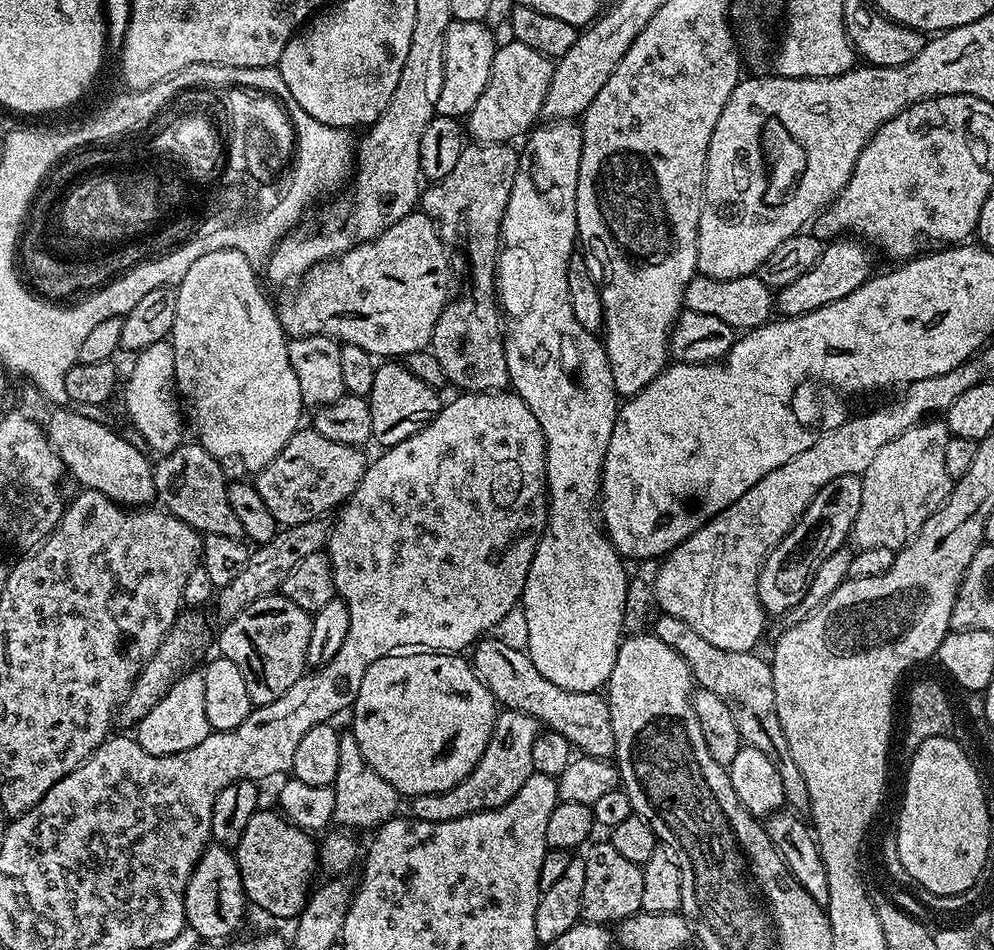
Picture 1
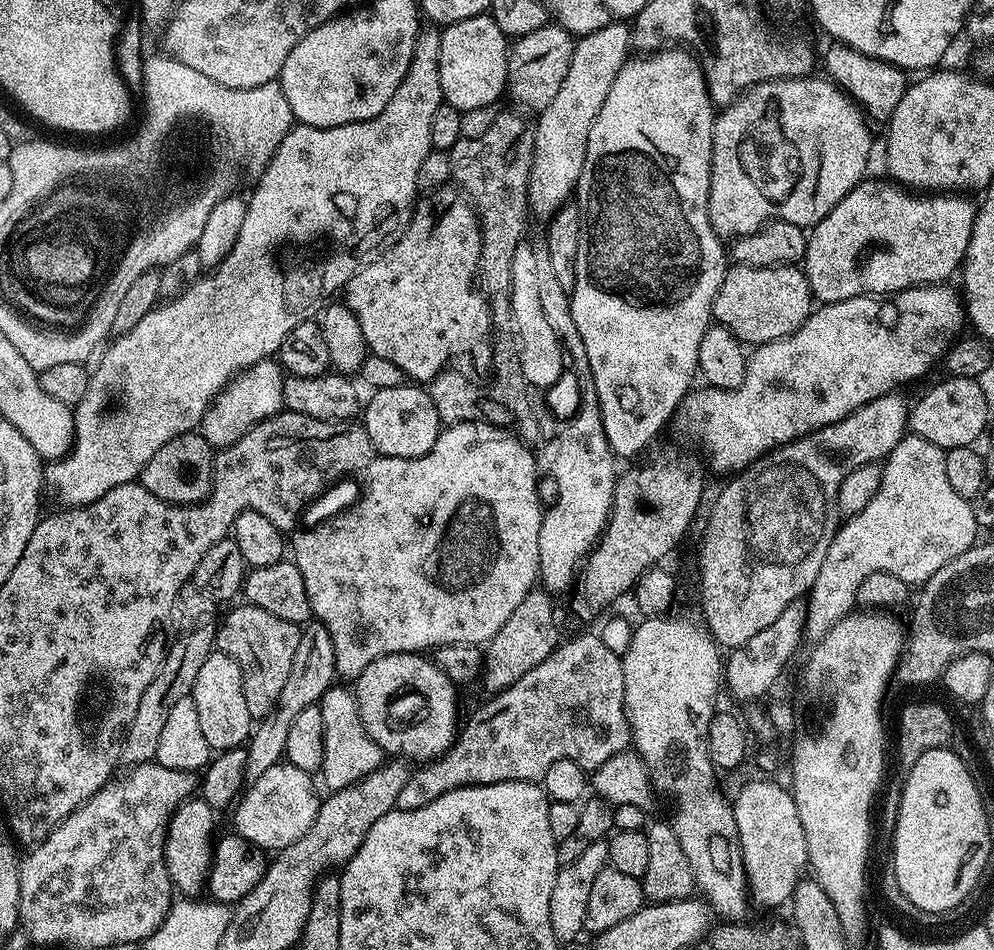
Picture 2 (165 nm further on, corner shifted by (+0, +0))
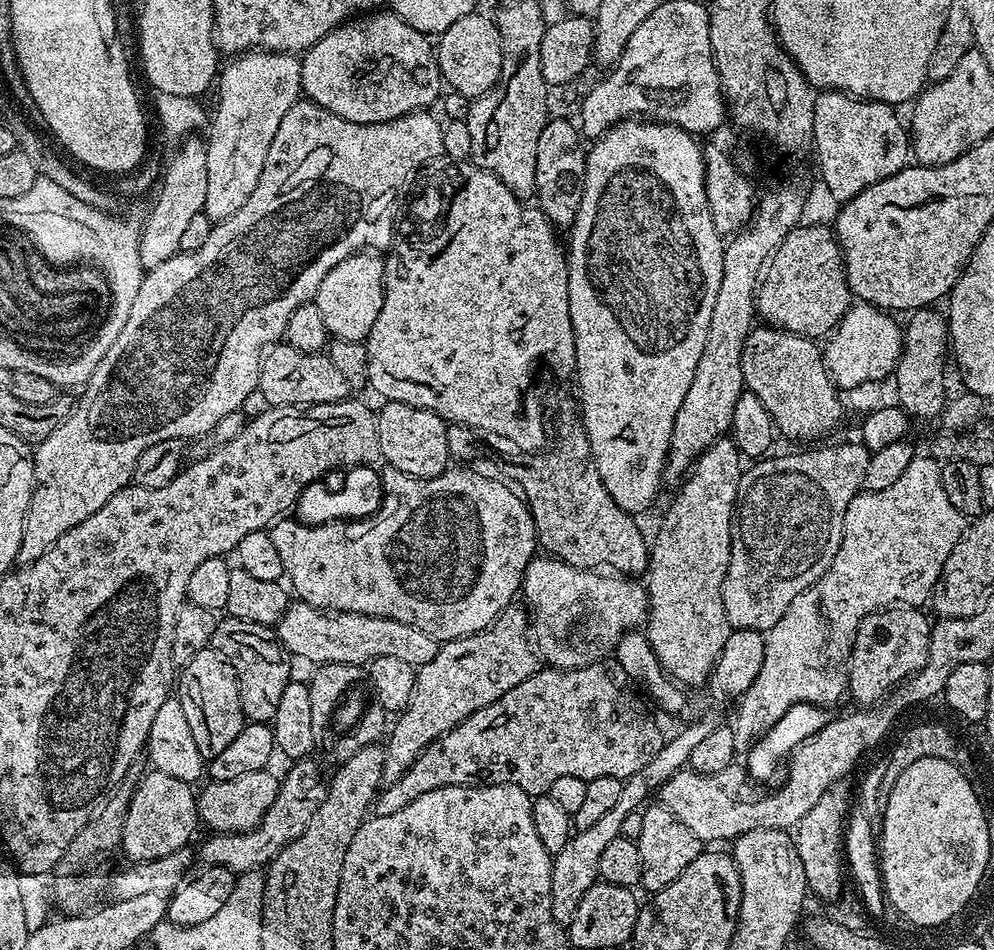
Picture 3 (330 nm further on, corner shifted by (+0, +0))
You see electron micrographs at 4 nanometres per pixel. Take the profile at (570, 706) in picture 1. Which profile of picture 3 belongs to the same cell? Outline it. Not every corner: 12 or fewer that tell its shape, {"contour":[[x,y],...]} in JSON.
{"contour":[[289,603],[274,631],[312,666],[398,658],[441,641],[394,618]]}

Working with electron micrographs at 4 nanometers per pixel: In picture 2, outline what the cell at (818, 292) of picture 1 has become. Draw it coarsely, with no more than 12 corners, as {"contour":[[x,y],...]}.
{"contour":[[861,180],[808,232],[813,297],[961,271],[977,205]]}

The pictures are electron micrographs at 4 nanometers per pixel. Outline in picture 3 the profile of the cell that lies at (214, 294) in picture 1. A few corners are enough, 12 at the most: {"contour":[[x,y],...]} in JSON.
{"contour":[[239,53],[218,76],[204,213],[223,222],[258,186],[301,57]]}

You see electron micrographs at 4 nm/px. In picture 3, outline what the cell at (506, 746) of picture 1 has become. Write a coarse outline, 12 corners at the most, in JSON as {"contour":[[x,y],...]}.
{"contour":[[615,658],[541,667],[375,815],[459,784],[625,781],[666,739]]}

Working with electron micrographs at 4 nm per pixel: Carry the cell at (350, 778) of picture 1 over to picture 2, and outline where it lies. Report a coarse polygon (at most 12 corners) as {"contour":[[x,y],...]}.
{"contour":[[351,687],[319,700],[318,776],[334,793],[386,763]]}

